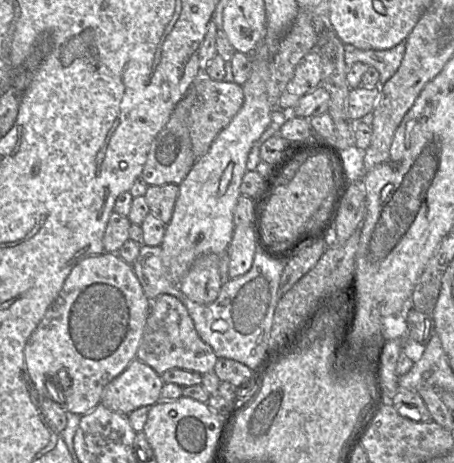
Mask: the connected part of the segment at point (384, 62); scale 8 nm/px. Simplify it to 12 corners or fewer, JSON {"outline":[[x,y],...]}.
{"outline":[[405,41],[385,50],[345,45],[348,67],[361,62],[379,72],[379,85],[398,70]]}

